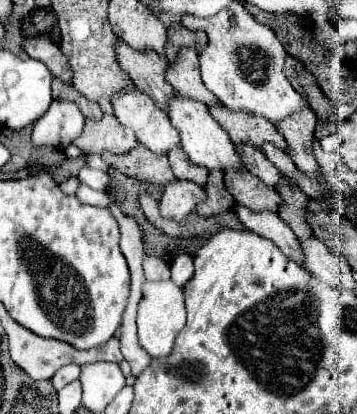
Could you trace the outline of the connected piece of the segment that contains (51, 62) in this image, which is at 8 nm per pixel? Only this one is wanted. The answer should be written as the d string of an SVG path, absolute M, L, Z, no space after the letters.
M28 37L24 41L24 51L32 59L42 61L56 79L60 79L62 83L72 83L72 69L68 65L64 53L52 41L48 41L44 37L36 37L36 39Z

